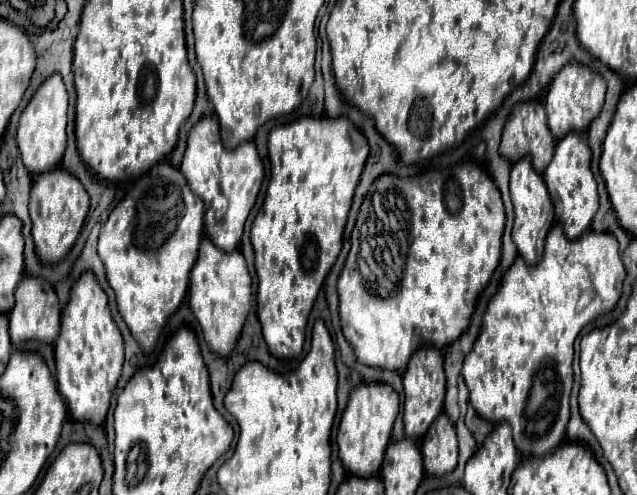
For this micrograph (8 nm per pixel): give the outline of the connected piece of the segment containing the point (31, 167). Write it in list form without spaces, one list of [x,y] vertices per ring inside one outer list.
[[[52,74],[44,82],[44,86],[40,86],[40,90],[36,90],[32,100],[24,108],[24,112],[20,116],[18,136],[16,136],[22,164],[32,176],[60,166],[60,160],[66,150],[66,122],[68,122],[66,112],[68,112],[66,86],[58,74]]]

